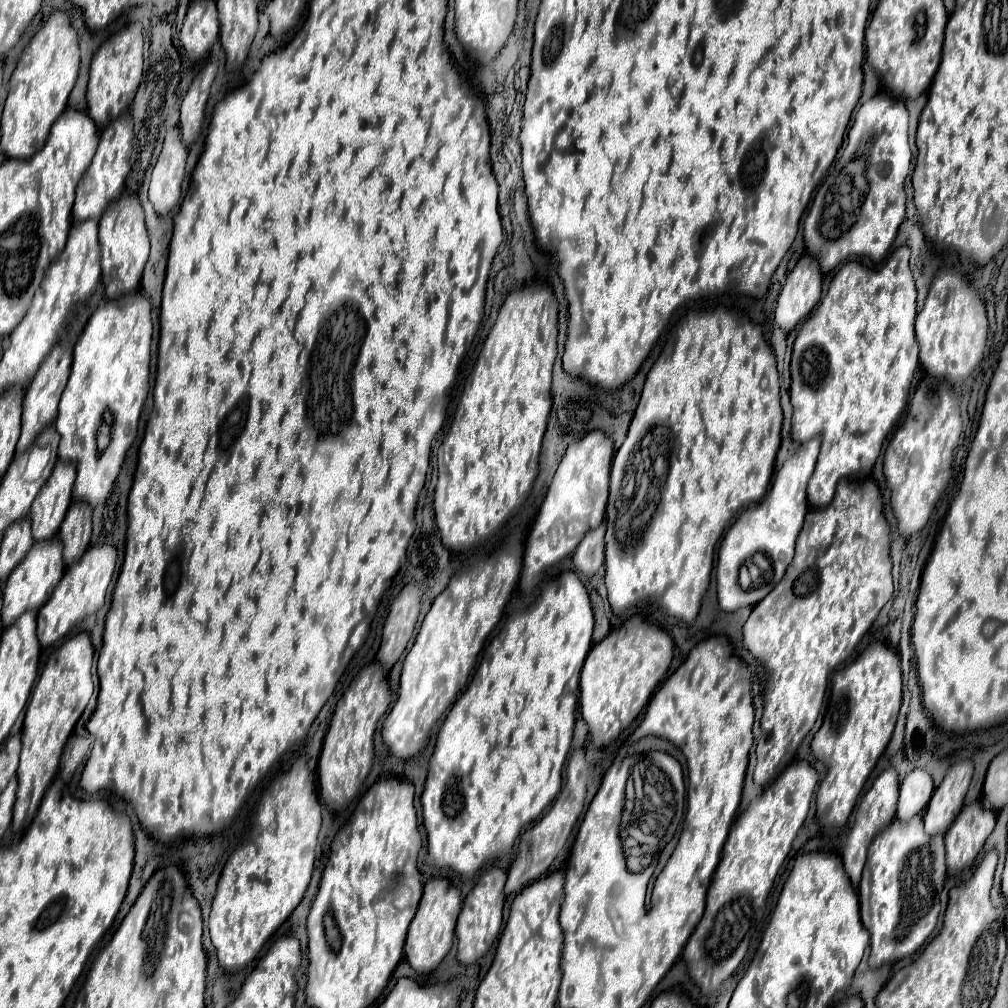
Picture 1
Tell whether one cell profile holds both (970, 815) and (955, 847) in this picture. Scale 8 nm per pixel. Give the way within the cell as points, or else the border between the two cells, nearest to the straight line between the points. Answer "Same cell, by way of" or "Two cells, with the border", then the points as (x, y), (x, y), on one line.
Same cell, by way of (958, 847)

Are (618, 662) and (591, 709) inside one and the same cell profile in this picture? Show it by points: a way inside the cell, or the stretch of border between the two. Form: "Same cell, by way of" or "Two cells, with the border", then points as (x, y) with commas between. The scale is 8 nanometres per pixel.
Same cell, by way of (604, 690)

